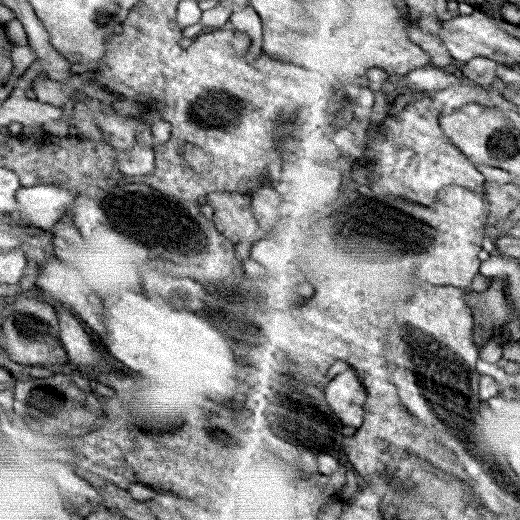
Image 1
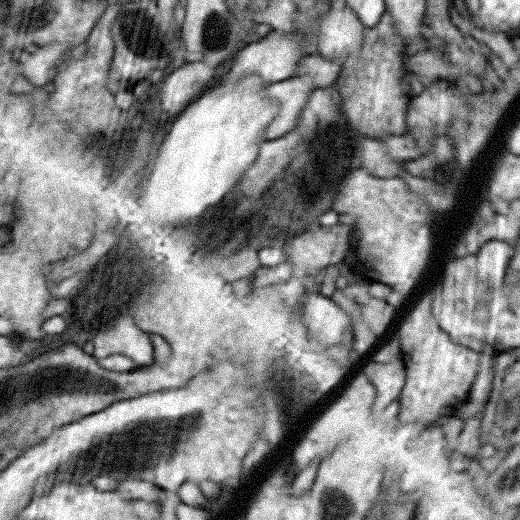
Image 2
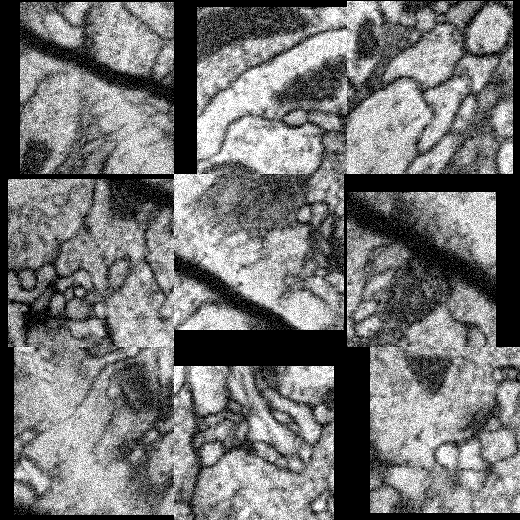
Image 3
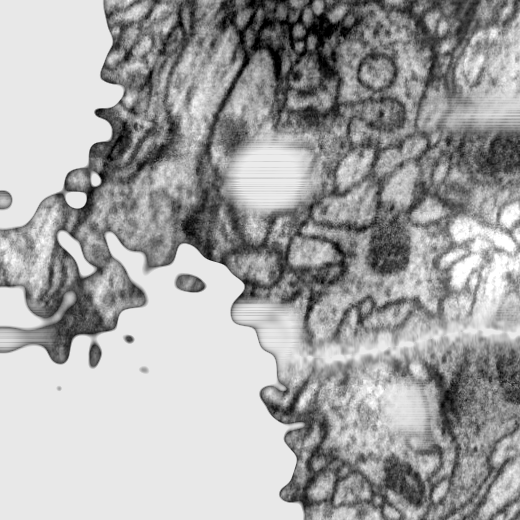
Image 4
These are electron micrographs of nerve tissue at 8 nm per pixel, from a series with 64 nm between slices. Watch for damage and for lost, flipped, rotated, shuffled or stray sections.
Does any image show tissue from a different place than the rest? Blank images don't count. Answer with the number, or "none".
4

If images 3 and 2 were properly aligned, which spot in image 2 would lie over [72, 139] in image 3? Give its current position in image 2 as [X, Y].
[373, 497]

